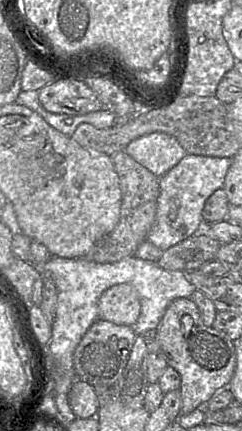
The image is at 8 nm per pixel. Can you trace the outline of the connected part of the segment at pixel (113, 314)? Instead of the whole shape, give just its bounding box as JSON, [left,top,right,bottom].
[98,283,140,328]

